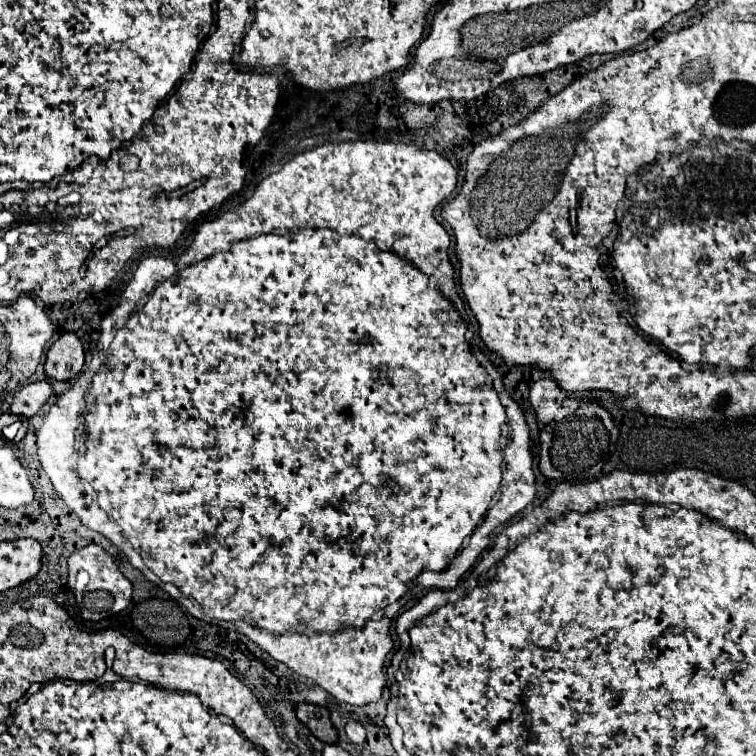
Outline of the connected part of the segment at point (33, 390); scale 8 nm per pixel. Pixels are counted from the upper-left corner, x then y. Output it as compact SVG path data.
M35 381L35 383L23 385L13 397L11 413L25 415L29 419L43 407L43 403L51 397L51 393L53 393L53 389L51 389L49 381Z

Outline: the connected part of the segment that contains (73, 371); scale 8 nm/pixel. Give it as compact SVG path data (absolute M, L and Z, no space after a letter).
M65 333L47 351L45 375L55 381L67 381L81 371L83 363L85 363L85 351L79 337L75 333Z

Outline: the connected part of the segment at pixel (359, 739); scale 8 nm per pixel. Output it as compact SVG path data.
M349 721L345 725L345 731L347 731L347 737L351 743L363 743L365 741L365 727L359 721Z

